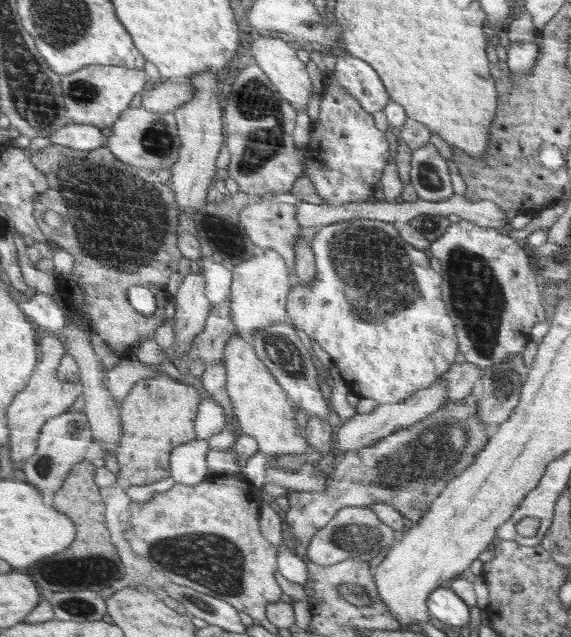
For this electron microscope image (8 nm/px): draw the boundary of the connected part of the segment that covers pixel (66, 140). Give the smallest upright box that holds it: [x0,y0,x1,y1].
[49,122,107,151]

